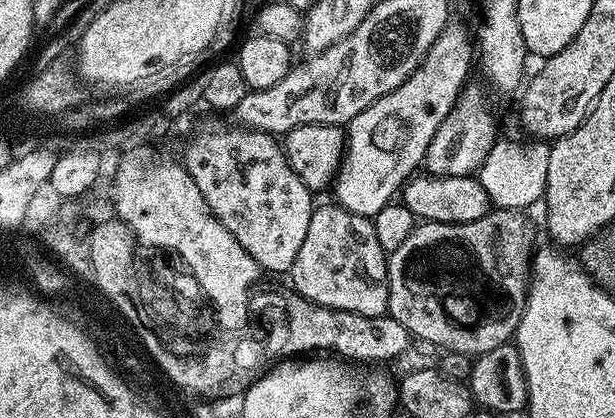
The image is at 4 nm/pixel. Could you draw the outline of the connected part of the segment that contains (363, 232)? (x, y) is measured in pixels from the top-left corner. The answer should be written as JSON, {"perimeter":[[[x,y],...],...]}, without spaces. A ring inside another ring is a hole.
{"perimeter":[[[337,203],[319,204],[315,208],[312,219],[308,223],[308,235],[304,235],[304,243],[300,251],[296,251],[296,263],[292,263],[288,274],[289,284],[300,297],[329,309],[356,311],[360,315],[381,317],[390,308],[388,295],[390,281],[386,278],[388,254],[380,247],[380,239],[376,239],[376,231],[371,218],[343,209]]]}

